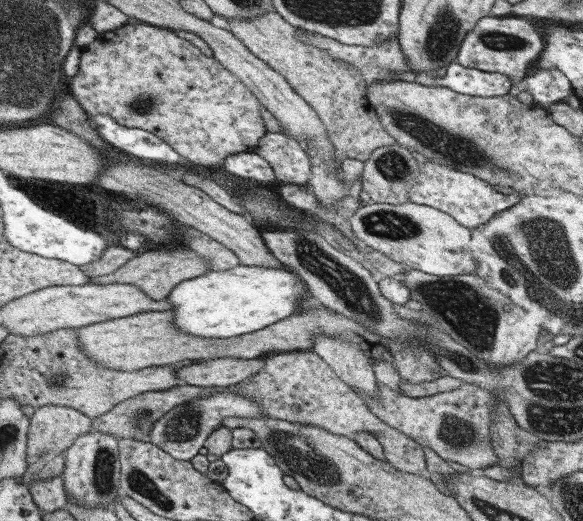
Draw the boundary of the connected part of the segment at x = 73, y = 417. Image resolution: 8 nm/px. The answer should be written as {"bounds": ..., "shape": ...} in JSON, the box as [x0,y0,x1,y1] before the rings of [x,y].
{"bounds":[29,404,93,458],"shape":[[[63,404],[39,406],[31,418],[29,456],[37,458],[51,448],[67,452],[81,434],[91,432],[93,424],[93,418],[81,410]]]}

